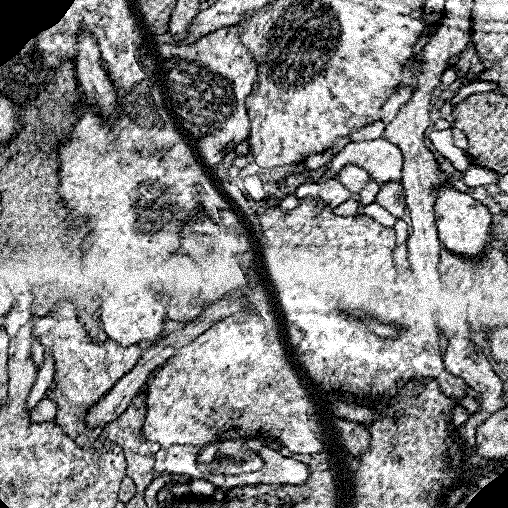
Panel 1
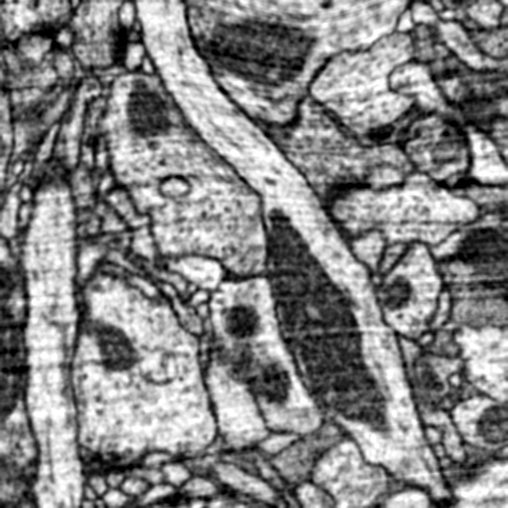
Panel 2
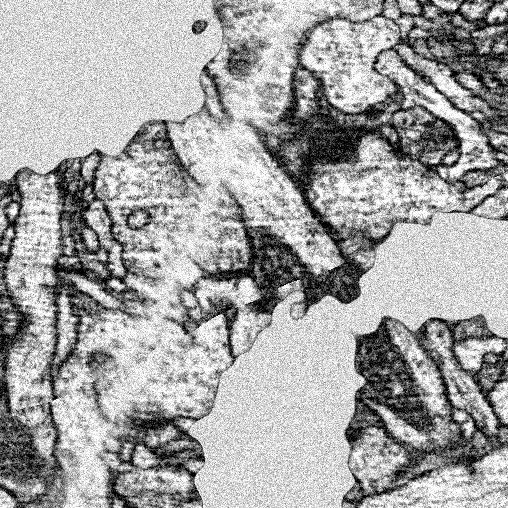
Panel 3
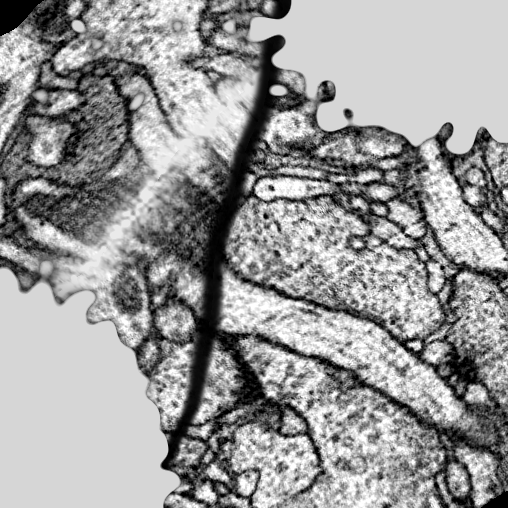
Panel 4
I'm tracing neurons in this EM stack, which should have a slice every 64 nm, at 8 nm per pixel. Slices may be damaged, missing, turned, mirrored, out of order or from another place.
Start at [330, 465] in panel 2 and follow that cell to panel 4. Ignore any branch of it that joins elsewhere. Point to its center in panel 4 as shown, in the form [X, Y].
[46, 150]

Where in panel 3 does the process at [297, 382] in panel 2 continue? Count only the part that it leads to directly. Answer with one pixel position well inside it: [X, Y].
[243, 293]

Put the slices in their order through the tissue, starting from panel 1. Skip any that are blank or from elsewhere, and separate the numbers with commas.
1, 4, 3, 2

